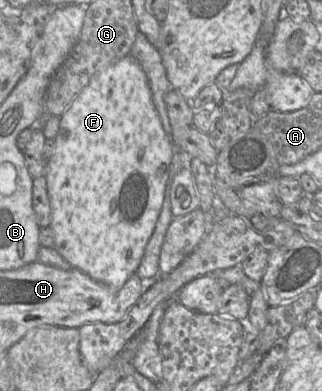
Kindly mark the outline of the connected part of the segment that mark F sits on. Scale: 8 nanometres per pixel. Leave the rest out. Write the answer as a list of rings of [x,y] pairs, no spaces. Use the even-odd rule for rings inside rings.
[[[131,55],[94,75],[60,117],[55,152],[48,160],[46,180],[51,205],[54,248],[92,279],[120,289],[136,273],[160,214],[174,145],[154,107],[148,78]]]

